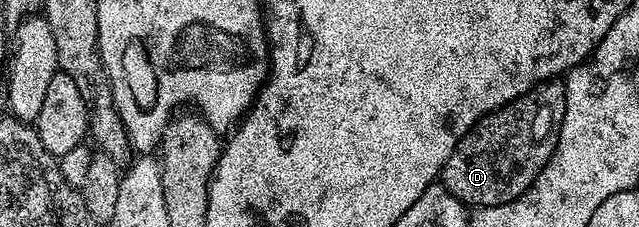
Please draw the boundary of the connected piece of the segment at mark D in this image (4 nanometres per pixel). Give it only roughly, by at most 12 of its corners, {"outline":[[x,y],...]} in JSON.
{"outline":[[565,84],[537,86],[443,169],[467,207],[507,205],[550,162]]}

